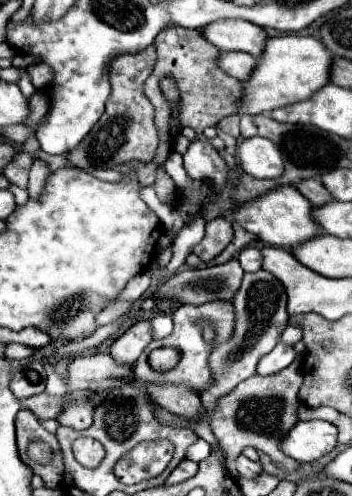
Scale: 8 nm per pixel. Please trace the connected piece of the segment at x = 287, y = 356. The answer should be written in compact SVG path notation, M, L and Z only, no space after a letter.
M278 342L276 348L272 352L268 352L268 356L264 356L264 360L260 360L256 374L258 376L272 376L272 374L284 370L286 366L290 366L292 360L294 360L292 346L284 346L282 342Z

